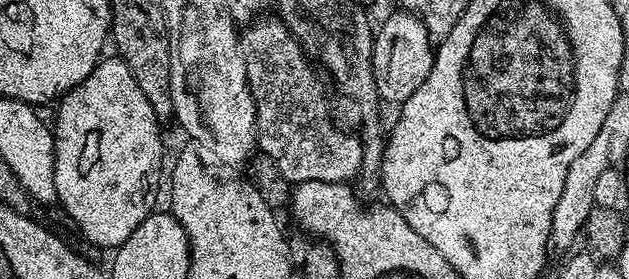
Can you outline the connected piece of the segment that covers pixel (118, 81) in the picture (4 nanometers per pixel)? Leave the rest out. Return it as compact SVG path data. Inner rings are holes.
M118 55L109 56L100 59L89 78L58 101L59 113L55 116L55 124L53 122L53 182L56 183L58 206L63 207L68 218L79 227L84 241L104 250L116 250L156 207L155 191L159 188L159 167L163 164L163 140L159 137L161 122L155 116L153 106L149 106L149 98L141 94L137 78L133 78L129 66Z

